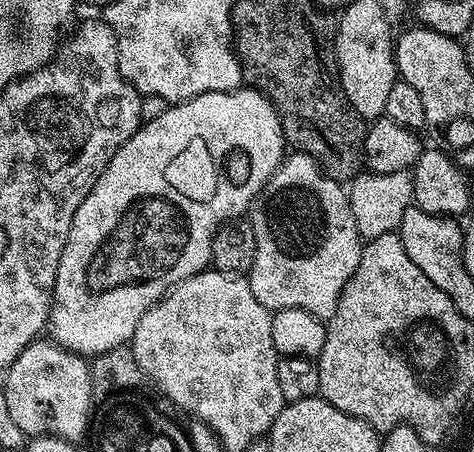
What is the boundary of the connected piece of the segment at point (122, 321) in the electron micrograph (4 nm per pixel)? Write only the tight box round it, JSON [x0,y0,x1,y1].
[47,86,286,358]

